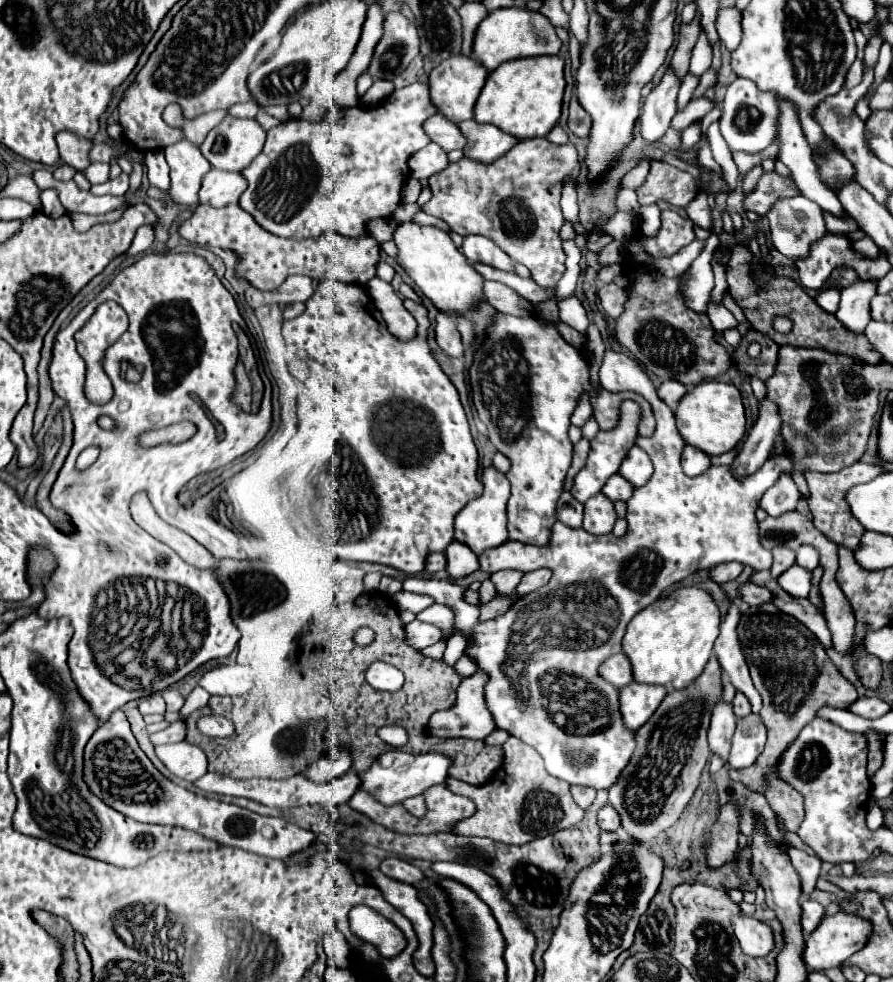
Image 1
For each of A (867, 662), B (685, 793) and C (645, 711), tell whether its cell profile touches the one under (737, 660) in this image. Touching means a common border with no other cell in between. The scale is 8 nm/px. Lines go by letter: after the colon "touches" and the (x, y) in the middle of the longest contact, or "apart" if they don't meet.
A: apart
B: touches (720, 665)
C: apart

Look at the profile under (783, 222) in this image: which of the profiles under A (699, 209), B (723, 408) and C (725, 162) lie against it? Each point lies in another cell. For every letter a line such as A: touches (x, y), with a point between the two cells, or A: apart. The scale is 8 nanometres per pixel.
A: apart
B: apart
C: apart

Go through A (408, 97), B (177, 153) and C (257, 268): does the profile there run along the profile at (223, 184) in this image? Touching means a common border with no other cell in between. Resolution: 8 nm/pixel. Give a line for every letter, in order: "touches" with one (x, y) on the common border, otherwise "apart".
A: touches (246, 186)
B: touches (201, 183)
C: touches (217, 207)

